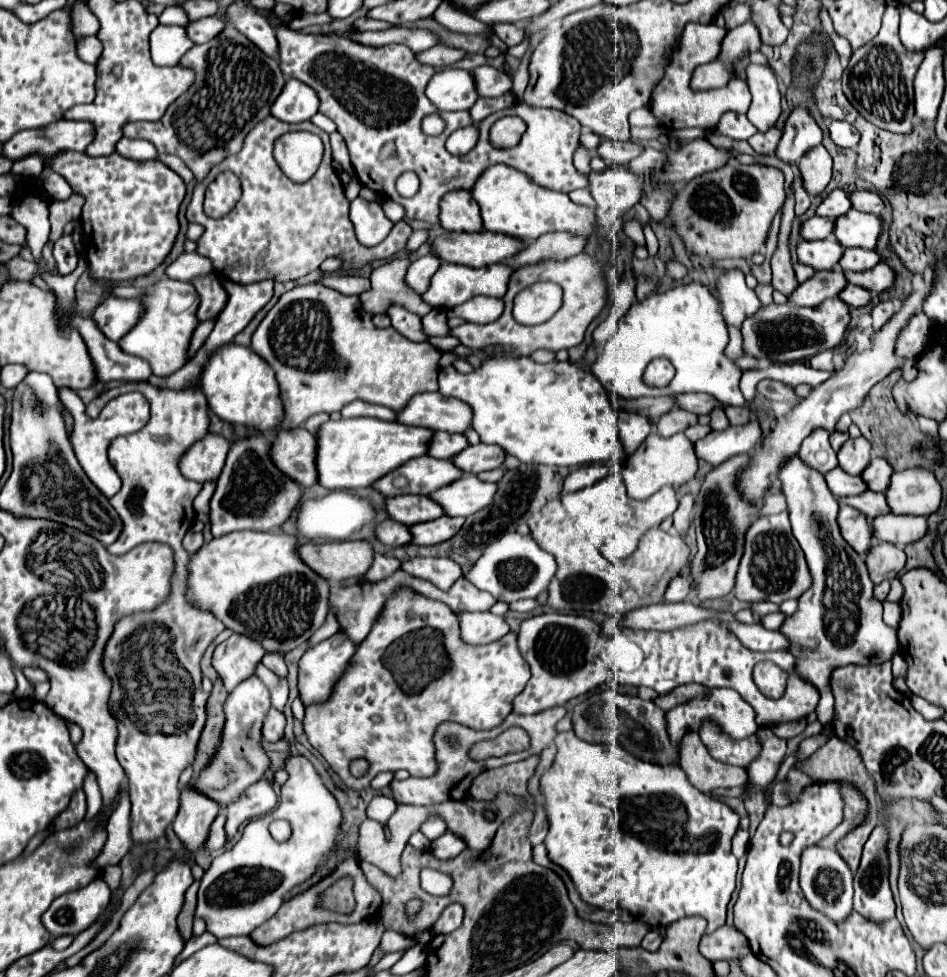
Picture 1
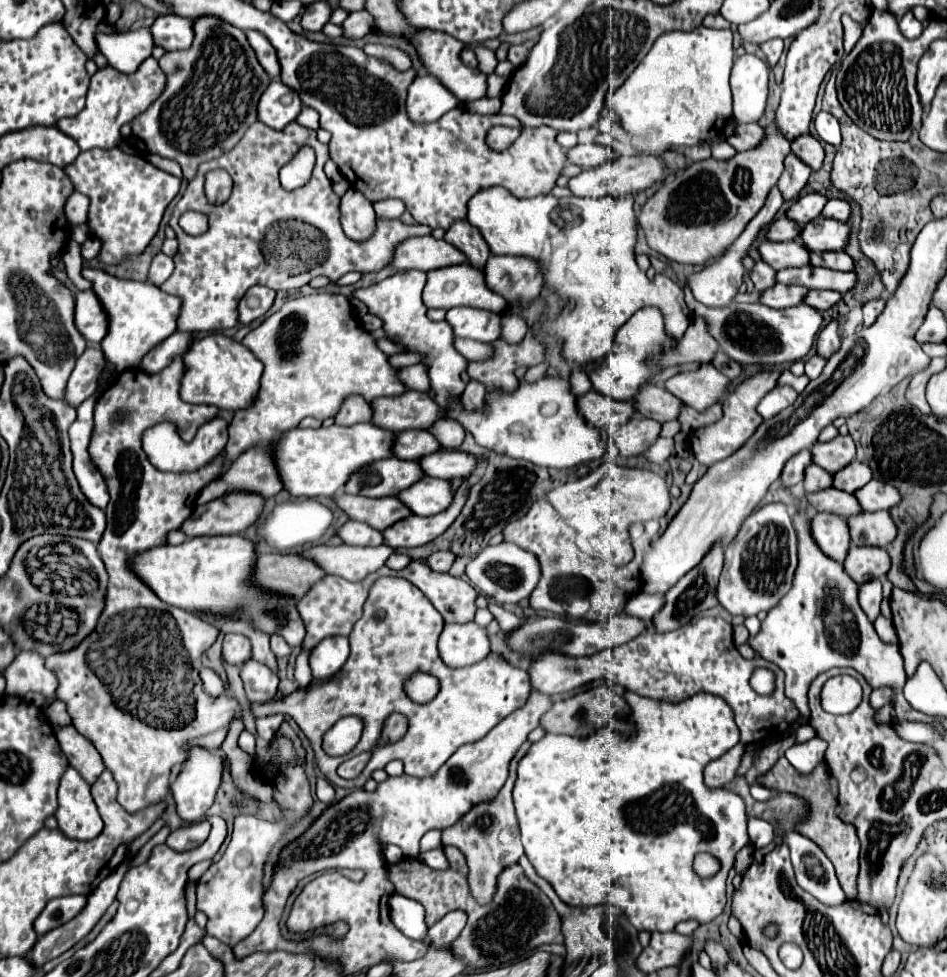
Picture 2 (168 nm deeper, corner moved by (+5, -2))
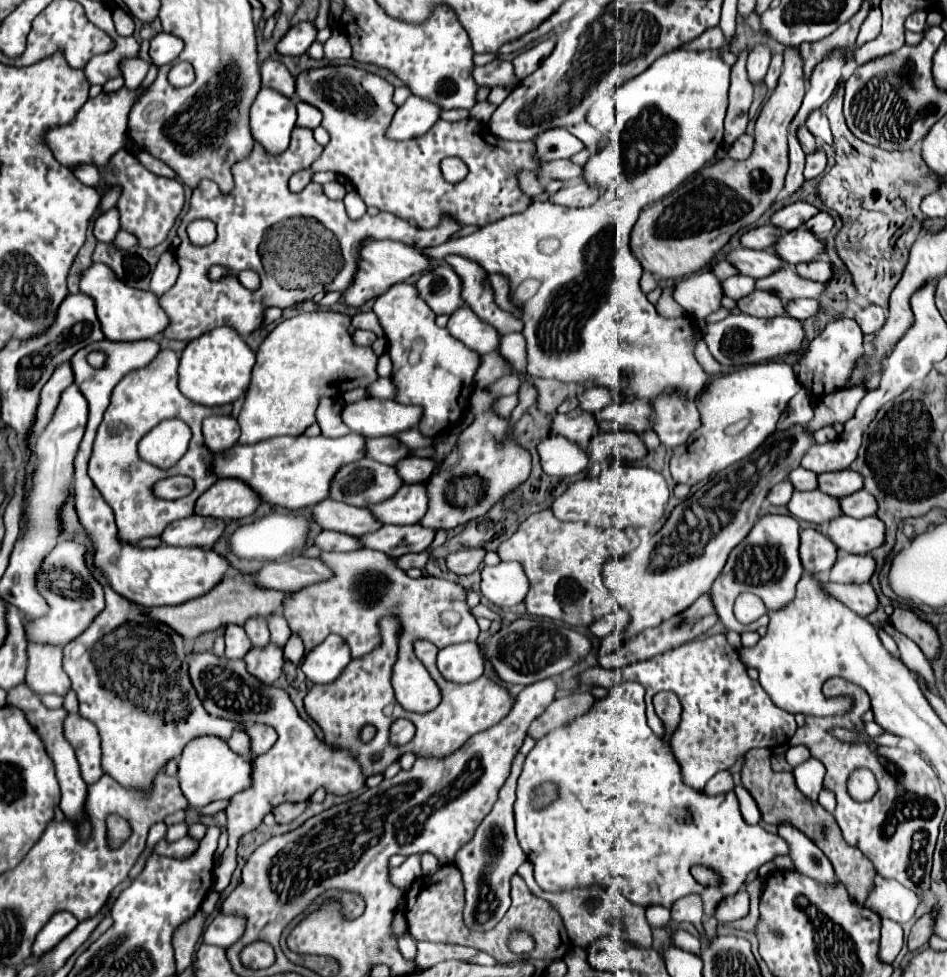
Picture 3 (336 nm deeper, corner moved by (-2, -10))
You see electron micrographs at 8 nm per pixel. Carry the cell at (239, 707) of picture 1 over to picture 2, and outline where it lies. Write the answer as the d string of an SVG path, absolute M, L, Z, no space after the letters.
M250 658L246 664L242 664L240 676L250 702L268 702L276 696L278 676L268 666L262 666Z

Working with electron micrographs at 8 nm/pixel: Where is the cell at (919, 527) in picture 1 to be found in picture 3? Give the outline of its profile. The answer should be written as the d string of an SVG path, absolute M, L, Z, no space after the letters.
M841 516L829 522L827 536L845 552L851 554L869 554L885 542L885 524L877 516L869 518L851 518Z

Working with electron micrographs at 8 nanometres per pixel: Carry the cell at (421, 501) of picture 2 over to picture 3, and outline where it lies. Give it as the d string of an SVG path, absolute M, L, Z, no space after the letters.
M405 484L393 498L389 498L389 502L371 506L371 510L383 524L419 524L421 518L427 514L427 506L427 486Z

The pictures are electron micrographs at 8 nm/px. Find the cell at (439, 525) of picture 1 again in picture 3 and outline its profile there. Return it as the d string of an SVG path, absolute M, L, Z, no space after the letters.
M381 526L381 530L361 536L365 548L379 550L387 556L403 556L409 552L425 552L435 540L437 530L425 526Z

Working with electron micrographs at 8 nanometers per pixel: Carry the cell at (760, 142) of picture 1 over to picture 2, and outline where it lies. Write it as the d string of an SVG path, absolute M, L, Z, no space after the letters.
M748 122L748 124L738 124L734 134L728 138L728 144L736 150L736 152L744 152L750 150L754 146L758 146L758 142L764 136L764 128L758 126L756 122Z

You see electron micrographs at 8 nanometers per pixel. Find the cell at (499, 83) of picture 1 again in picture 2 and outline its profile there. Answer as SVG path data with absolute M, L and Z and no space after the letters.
M418 30L416 34L404 36L416 50L418 60L422 62L422 66L426 68L426 72L434 78L438 78L438 82L442 82L442 86L446 86L458 100L460 104L484 98L486 94L486 76L480 70L468 68L464 66L464 62L460 60L460 52L464 50L464 42L458 42L456 38L452 38L446 32L440 30Z

